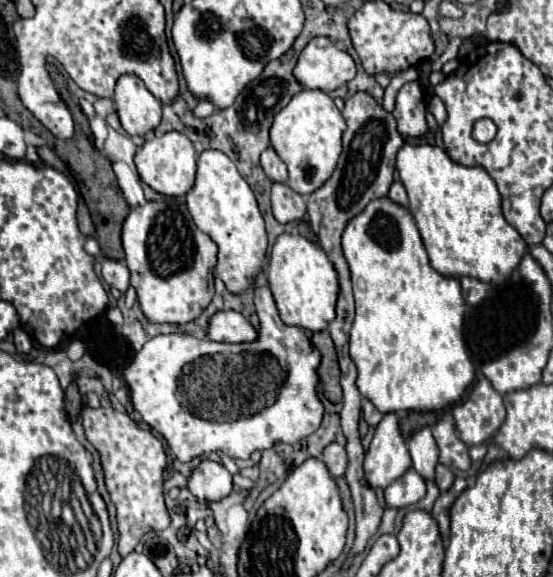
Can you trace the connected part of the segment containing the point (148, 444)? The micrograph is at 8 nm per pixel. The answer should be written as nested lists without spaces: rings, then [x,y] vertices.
[[[113,407],[105,409],[85,409],[83,427],[87,439],[101,453],[103,469],[111,499],[117,505],[117,521],[119,521],[119,555],[129,555],[143,533],[155,529],[161,531],[169,525],[169,513],[163,497],[163,471],[167,465],[167,455],[161,439],[157,439],[151,431],[137,427],[127,413],[119,413]]]

